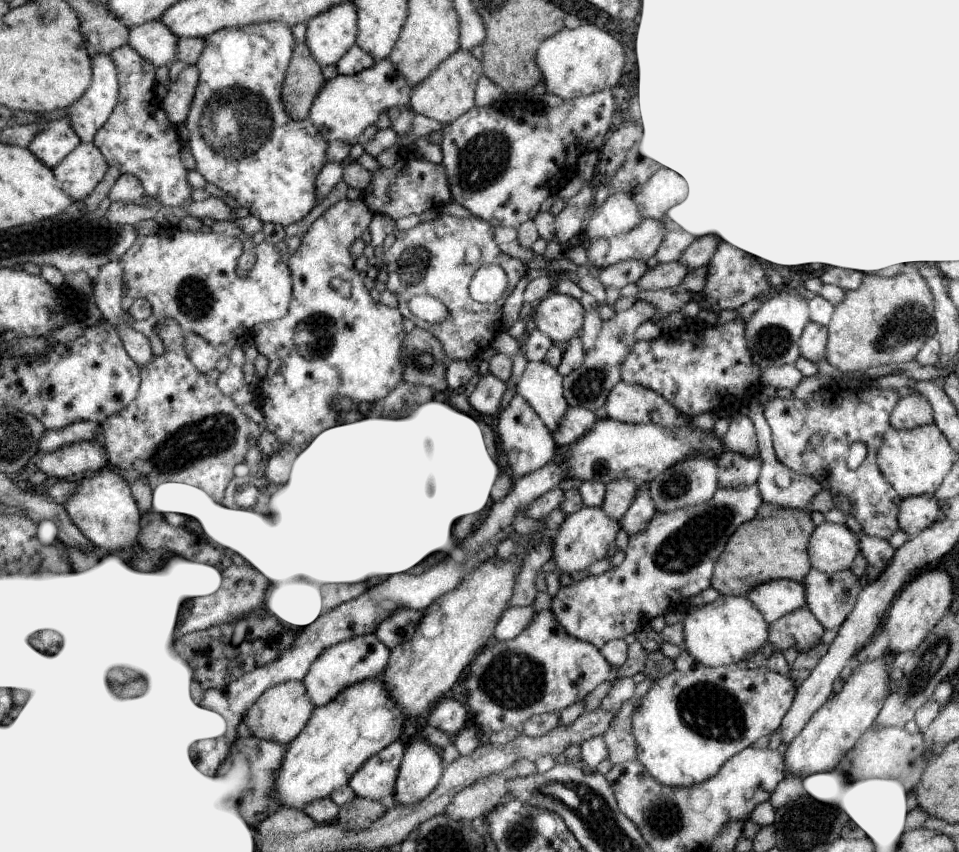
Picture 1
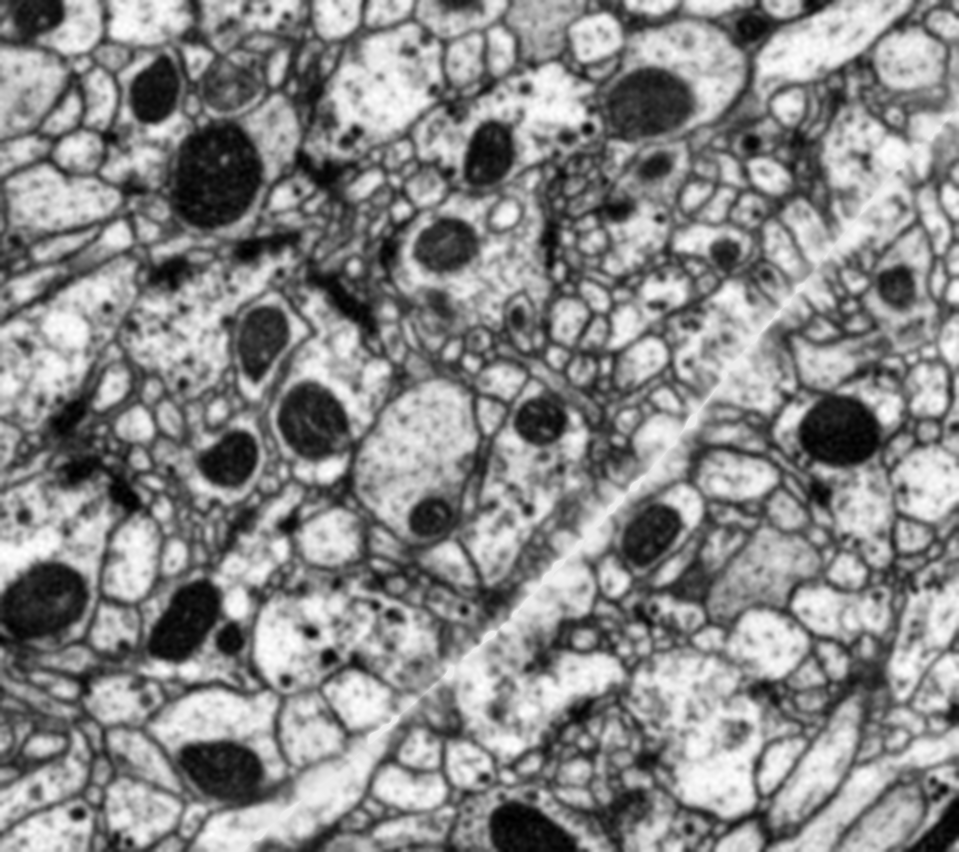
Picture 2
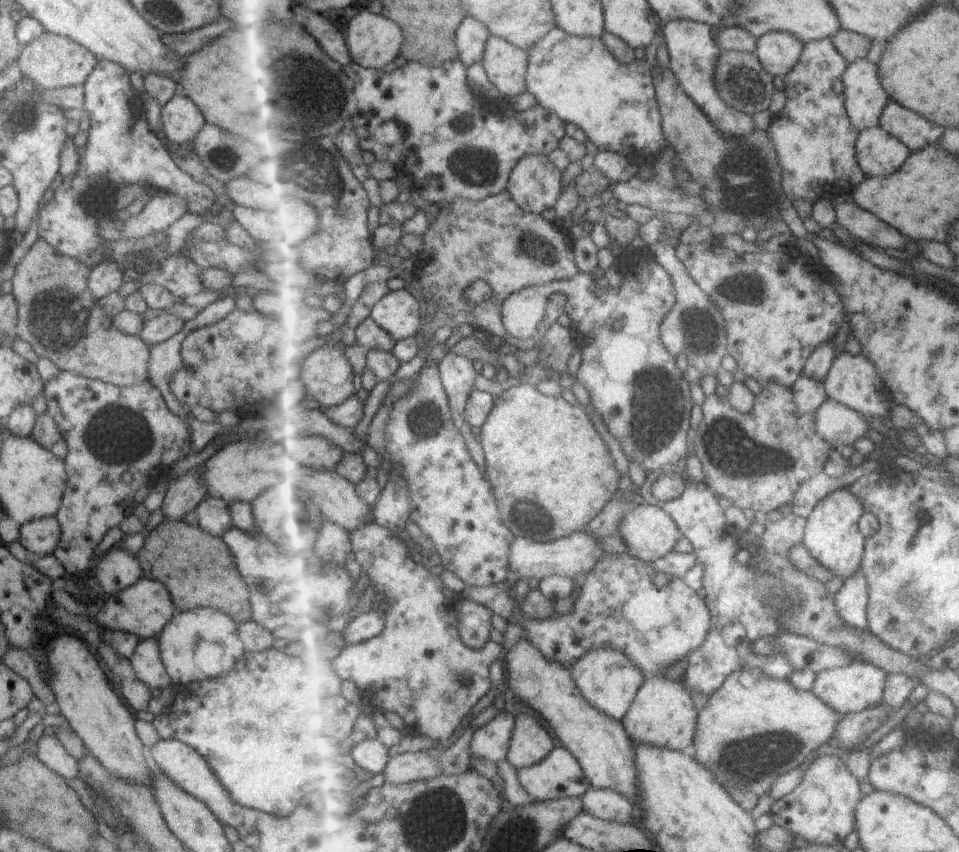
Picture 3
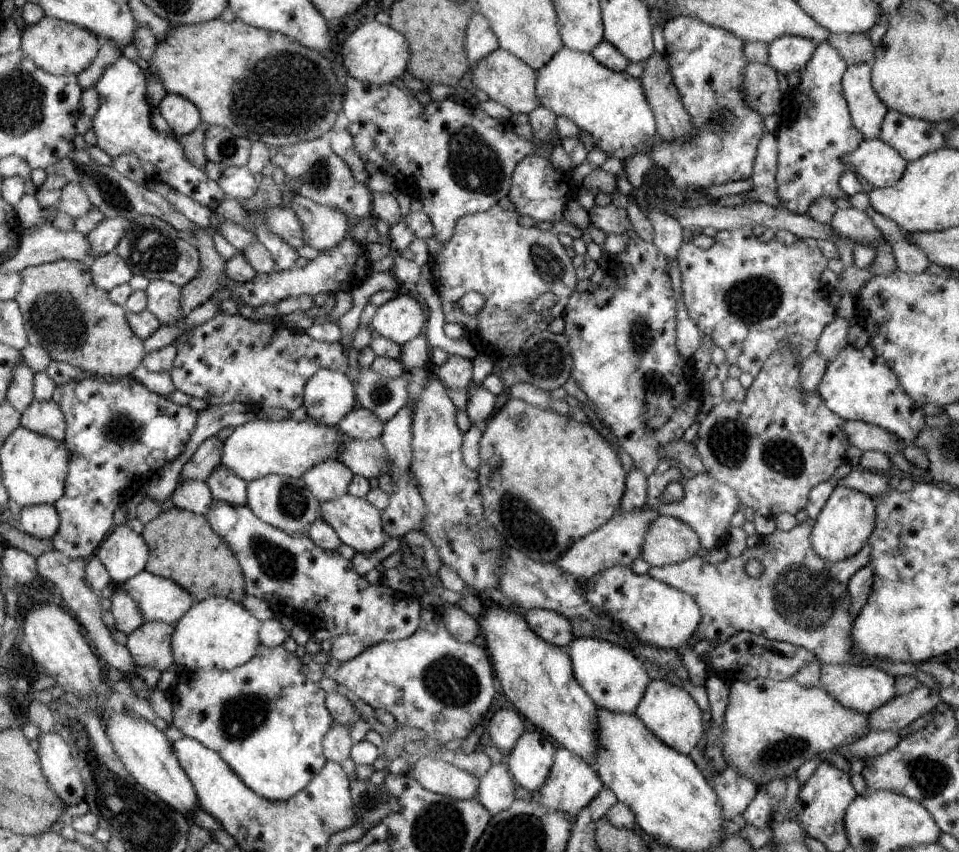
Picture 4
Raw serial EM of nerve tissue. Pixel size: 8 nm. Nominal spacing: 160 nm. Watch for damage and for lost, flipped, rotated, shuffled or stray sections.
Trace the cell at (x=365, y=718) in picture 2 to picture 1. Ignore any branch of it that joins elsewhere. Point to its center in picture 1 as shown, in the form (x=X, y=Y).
(x=362, y=658)

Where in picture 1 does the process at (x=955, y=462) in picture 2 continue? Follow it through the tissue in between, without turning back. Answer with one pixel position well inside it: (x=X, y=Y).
(x=914, y=462)

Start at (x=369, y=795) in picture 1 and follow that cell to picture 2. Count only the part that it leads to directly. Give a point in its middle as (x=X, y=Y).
(x=394, y=786)

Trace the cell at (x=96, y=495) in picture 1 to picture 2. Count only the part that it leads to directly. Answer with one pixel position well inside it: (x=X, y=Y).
(x=130, y=568)

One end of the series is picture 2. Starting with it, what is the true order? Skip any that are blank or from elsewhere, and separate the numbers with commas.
2, 3, 4, 1

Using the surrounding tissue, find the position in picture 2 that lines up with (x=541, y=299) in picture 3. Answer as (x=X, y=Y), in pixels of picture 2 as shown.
(x=421, y=301)

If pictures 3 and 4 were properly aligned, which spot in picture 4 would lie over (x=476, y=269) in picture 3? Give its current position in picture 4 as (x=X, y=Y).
(x=477, y=277)

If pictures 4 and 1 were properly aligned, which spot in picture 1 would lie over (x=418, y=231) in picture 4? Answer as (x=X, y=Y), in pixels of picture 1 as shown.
(x=540, y=231)

